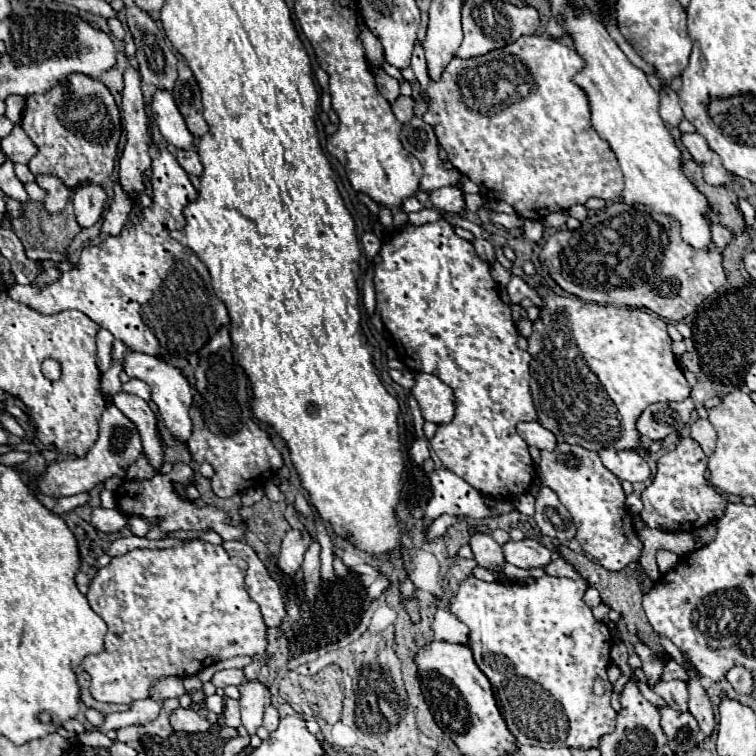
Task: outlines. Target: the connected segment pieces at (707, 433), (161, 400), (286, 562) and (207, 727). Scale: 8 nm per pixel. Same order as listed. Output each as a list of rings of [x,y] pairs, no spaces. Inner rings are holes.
[[[697,419],[693,425],[691,425],[691,437],[699,441],[701,449],[711,455],[713,449],[715,449],[715,441],[717,441],[717,433],[713,429],[713,425],[707,421],[707,419]]]
[[[133,351],[123,357],[121,365],[123,365],[123,371],[129,377],[143,379],[143,381],[147,381],[151,385],[151,399],[155,401],[155,405],[159,409],[159,415],[161,415],[161,419],[165,423],[165,427],[175,437],[175,441],[187,441],[191,437],[189,407],[191,407],[193,395],[191,395],[191,387],[189,387],[187,379],[183,377],[183,373],[177,367],[165,363],[159,357],[151,357],[151,355],[145,355],[145,353],[133,353]]]
[[[287,531],[287,535],[283,537],[283,543],[281,543],[281,553],[277,557],[277,567],[285,573],[285,575],[295,575],[297,569],[301,567],[303,563],[303,555],[307,551],[311,543],[311,537],[307,531]]]
[[[179,707],[171,713],[171,727],[175,731],[185,731],[185,733],[197,733],[197,731],[211,731],[213,729],[213,725],[207,719],[203,719],[195,711],[183,709],[183,707]]]

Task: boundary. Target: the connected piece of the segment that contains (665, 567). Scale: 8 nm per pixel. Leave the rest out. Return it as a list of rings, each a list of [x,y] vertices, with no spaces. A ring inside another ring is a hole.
[[[659,551],[657,553],[657,565],[659,565],[659,571],[665,575],[667,571],[671,571],[679,561],[679,555],[671,553],[671,551]]]

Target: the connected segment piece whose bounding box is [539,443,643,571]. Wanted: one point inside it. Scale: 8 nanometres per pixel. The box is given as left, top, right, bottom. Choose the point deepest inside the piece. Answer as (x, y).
(590, 492)

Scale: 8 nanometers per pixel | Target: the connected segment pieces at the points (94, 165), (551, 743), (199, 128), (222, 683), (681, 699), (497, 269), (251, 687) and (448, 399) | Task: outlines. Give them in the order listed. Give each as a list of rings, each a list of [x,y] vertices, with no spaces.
[[[77,73],[77,75],[69,75],[67,83],[59,83],[55,89],[51,89],[49,101],[39,101],[39,99],[41,99],[39,95],[27,97],[23,121],[21,121],[23,131],[39,147],[37,155],[29,161],[29,169],[35,175],[53,175],[61,179],[63,185],[69,187],[71,191],[75,191],[77,185],[83,185],[83,183],[103,185],[111,177],[113,163],[117,159],[117,143],[121,137],[121,117],[109,89],[101,81],[95,81]]]
[[[545,575],[541,579],[537,579],[533,585],[521,585],[521,583],[487,583],[475,577],[469,577],[465,583],[461,583],[457,595],[451,601],[451,611],[459,617],[459,621],[463,621],[469,627],[469,647],[473,651],[475,663],[479,665],[479,669],[487,675],[487,679],[493,685],[497,703],[501,707],[501,713],[511,729],[511,733],[517,737],[519,743],[523,745],[537,745],[537,747],[577,747],[577,749],[591,749],[591,747],[599,747],[599,739],[605,733],[613,733],[615,729],[615,711],[609,703],[611,693],[613,693],[613,685],[607,679],[607,667],[609,667],[609,651],[613,645],[613,635],[607,629],[605,623],[595,621],[591,609],[583,603],[583,593],[587,589],[587,583],[583,579],[573,581],[567,577],[551,577]]]
[[[179,61],[179,79],[175,83],[173,97],[175,97],[175,103],[177,103],[183,119],[187,121],[189,131],[197,139],[203,137],[209,131],[209,125],[203,119],[201,91],[199,91],[199,83],[197,83],[193,71],[189,69],[189,65],[185,61]]]
[[[225,669],[225,671],[217,671],[211,679],[211,683],[215,687],[227,687],[227,685],[241,685],[245,681],[243,669]]]
[[[661,681],[657,685],[650,687],[659,697],[665,699],[665,703],[675,709],[675,711],[687,711],[687,683],[683,681]]]
[[[493,263],[491,266],[491,275],[500,288],[506,287],[511,278],[511,272],[499,263]]]
[[[245,681],[241,687],[241,721],[249,735],[255,735],[255,731],[261,727],[263,711],[267,705],[267,687],[259,681]]]
[[[417,373],[415,379],[417,383],[411,389],[411,393],[419,401],[423,419],[435,425],[449,423],[455,415],[453,389],[429,373]]]

